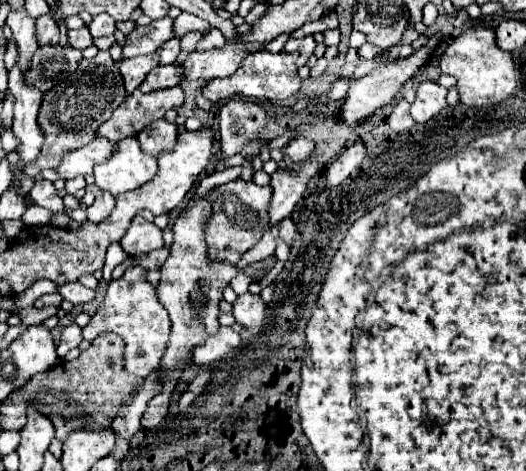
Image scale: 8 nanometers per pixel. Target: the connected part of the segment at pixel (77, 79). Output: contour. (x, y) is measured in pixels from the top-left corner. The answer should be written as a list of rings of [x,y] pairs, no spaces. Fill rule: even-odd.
[[[99,51],[93,59],[83,59],[73,75],[63,79],[43,97],[41,115],[37,115],[37,119],[41,123],[41,129],[45,131],[45,143],[41,147],[41,155],[37,155],[37,159],[29,163],[29,167],[25,167],[25,175],[35,177],[43,169],[53,169],[57,167],[65,151],[83,147],[93,141],[97,127],[109,119],[109,115],[125,99],[125,95],[127,93],[123,87],[123,79],[109,51]]]

